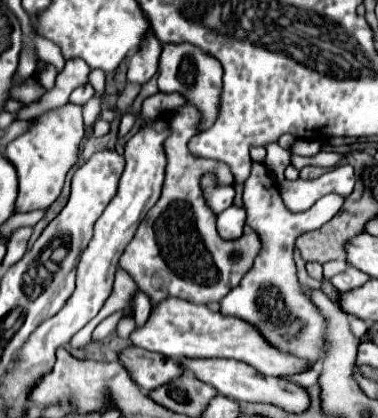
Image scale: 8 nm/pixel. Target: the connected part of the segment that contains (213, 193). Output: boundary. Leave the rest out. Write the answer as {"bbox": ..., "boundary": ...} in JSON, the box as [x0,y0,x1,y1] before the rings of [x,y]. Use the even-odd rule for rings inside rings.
{"bbox":[201,175,235,215],"boundary":[[[205,175],[205,179],[201,181],[201,187],[205,189],[205,197],[207,197],[207,203],[213,209],[213,213],[219,215],[233,203],[235,189],[231,185],[223,185],[223,187],[217,185],[213,175]]]}

